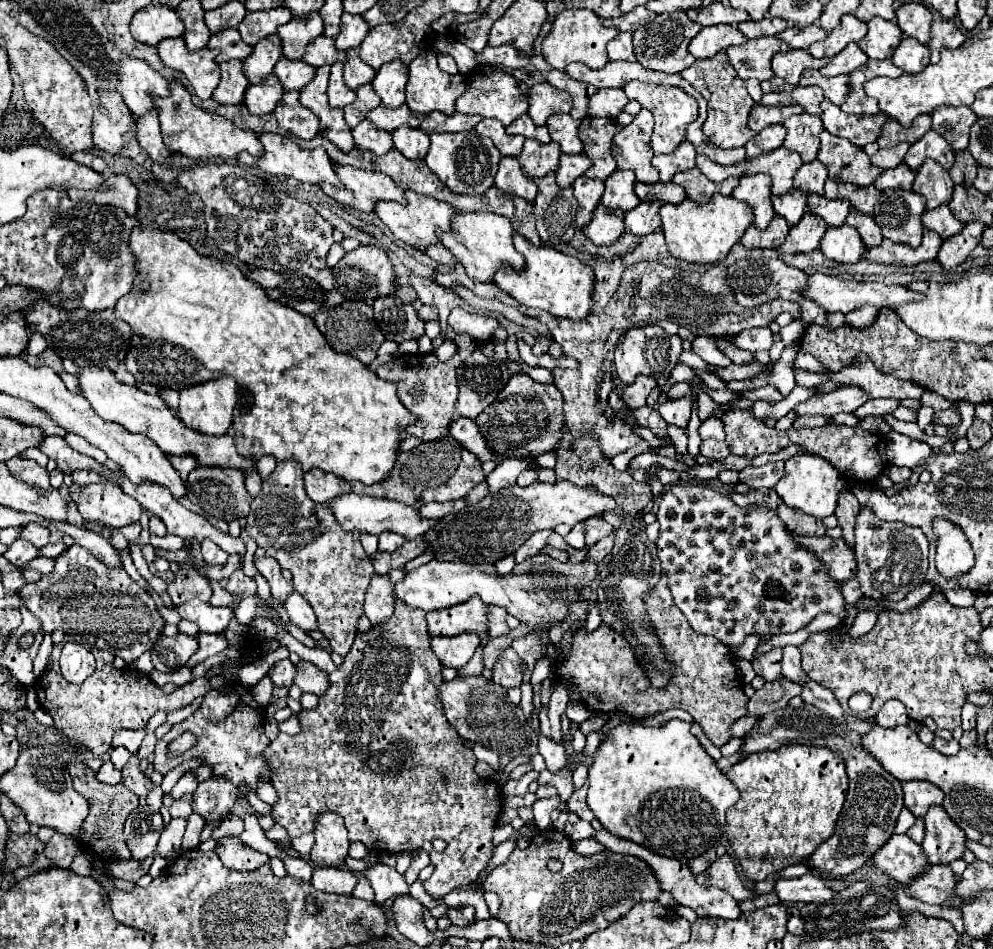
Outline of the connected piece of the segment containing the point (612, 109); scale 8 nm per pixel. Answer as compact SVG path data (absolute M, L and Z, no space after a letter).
M599 90L593 100L589 102L587 116L601 116L601 118L615 118L623 112L629 98L623 90Z

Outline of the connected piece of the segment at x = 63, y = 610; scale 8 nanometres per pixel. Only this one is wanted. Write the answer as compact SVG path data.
M73 544L63 552L51 574L21 590L25 606L43 622L43 632L49 634L61 628L65 634L79 634L91 646L109 650L127 664L135 662L143 652L151 650L163 630L163 618L157 606L123 568L105 568L85 548Z

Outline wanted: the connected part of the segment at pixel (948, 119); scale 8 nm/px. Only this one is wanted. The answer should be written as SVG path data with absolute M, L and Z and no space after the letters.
M939 106L933 110L933 130L945 136L953 150L959 152L969 144L969 128L977 120L969 106Z

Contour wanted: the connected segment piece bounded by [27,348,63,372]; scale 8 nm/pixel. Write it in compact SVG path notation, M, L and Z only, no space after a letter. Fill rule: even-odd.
M47 348L43 354L39 356L27 356L27 362L33 364L33 366L49 366L53 368L55 372L61 372L63 366L61 366L61 358L53 352L53 348Z

